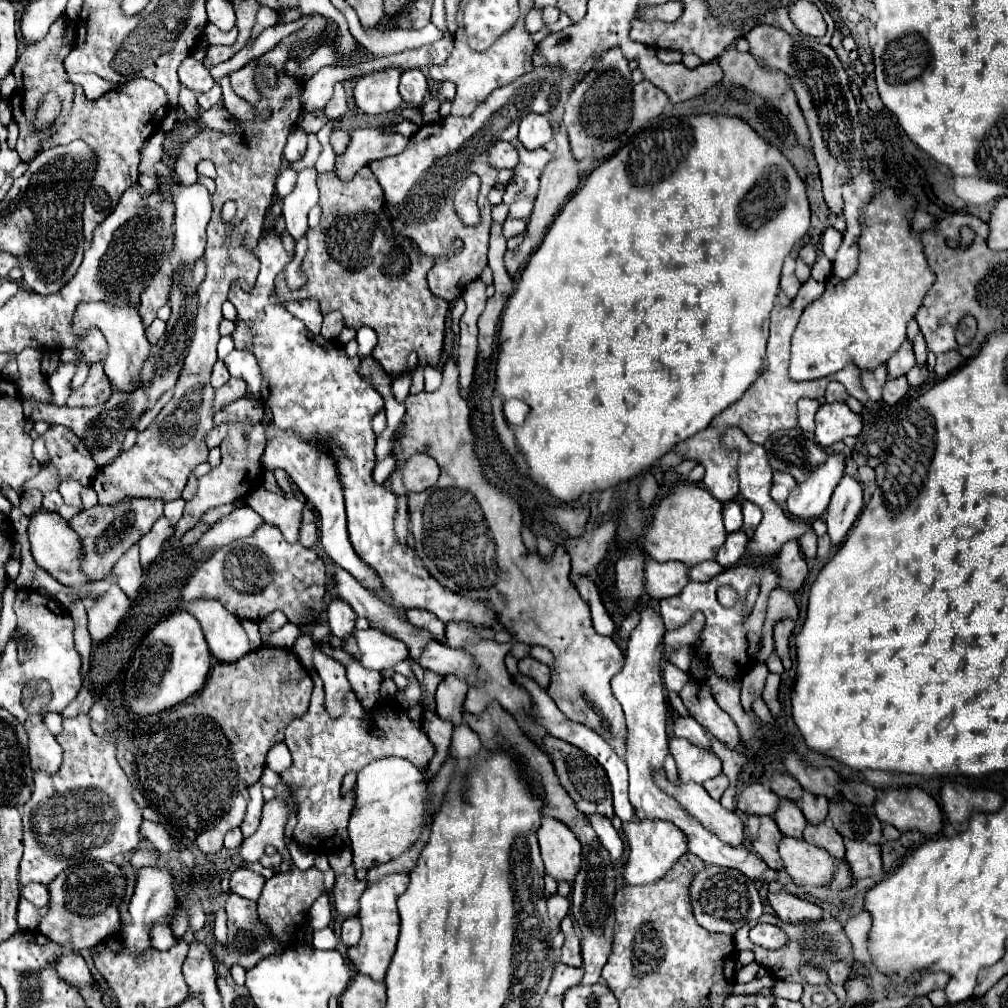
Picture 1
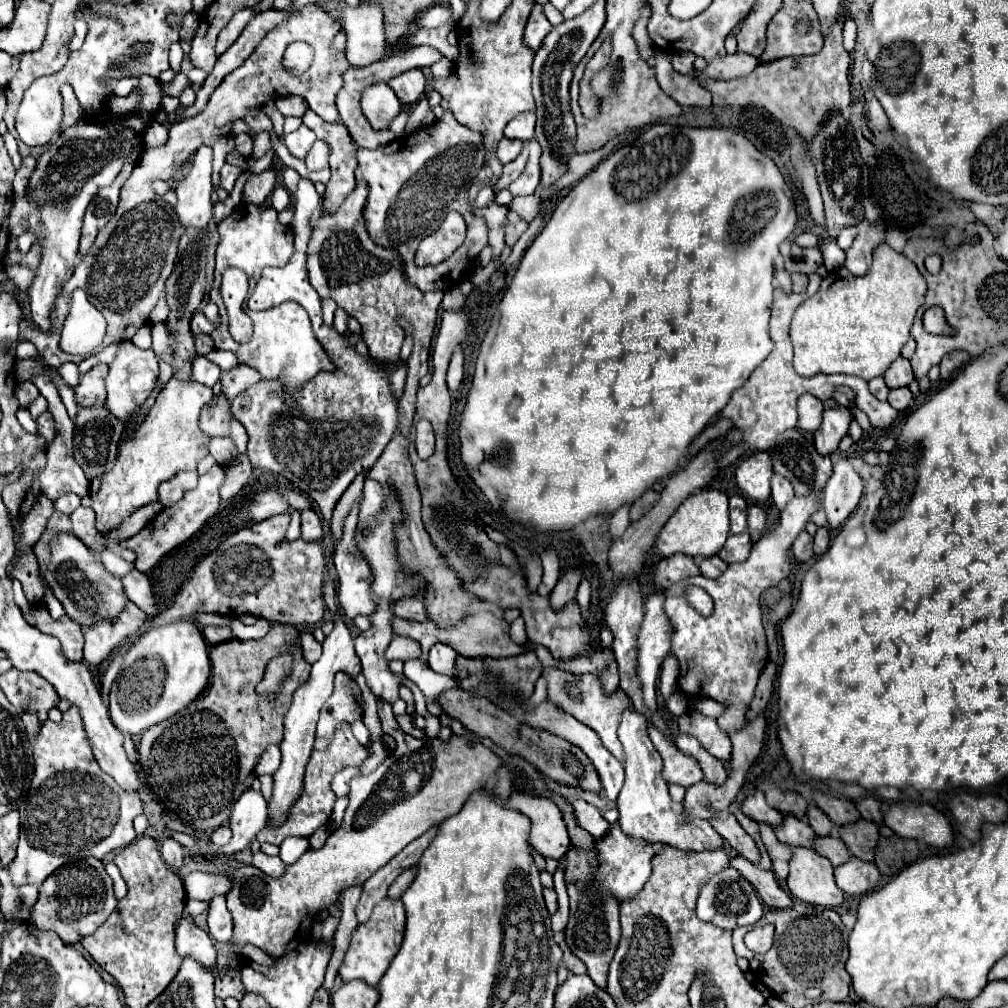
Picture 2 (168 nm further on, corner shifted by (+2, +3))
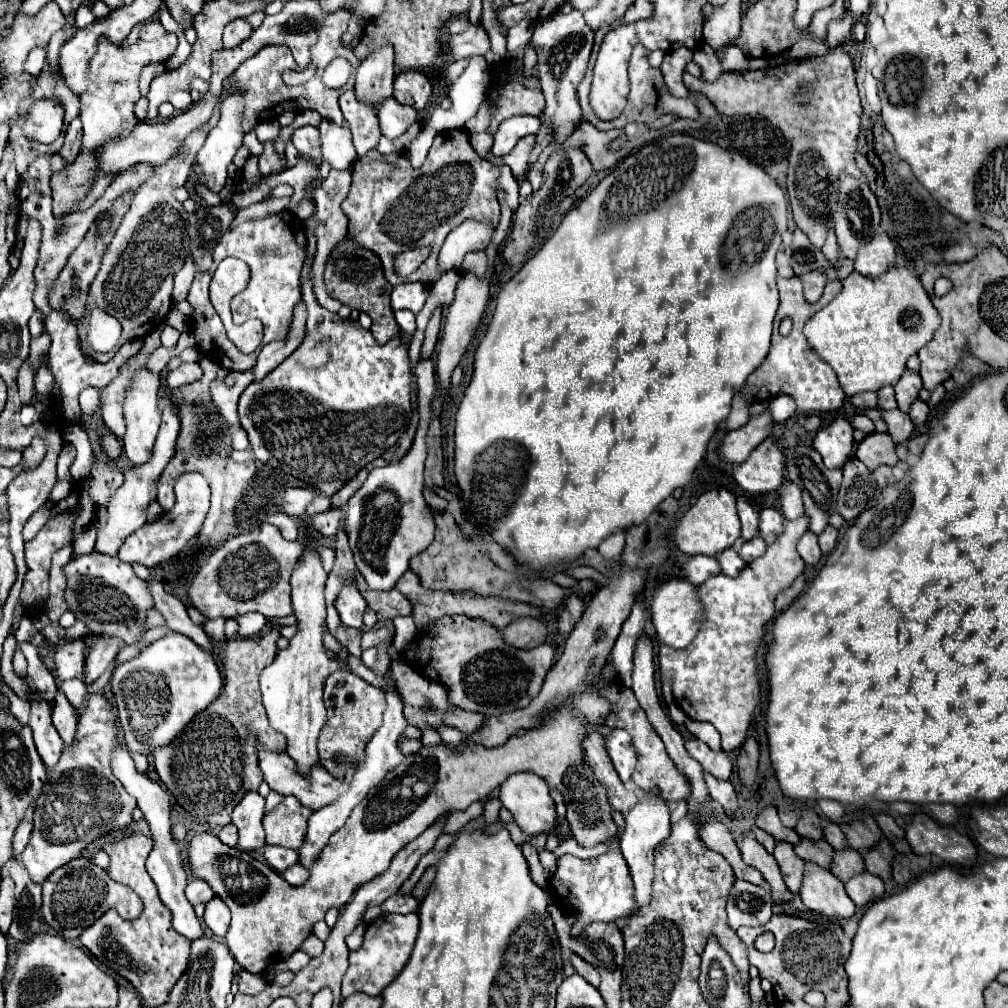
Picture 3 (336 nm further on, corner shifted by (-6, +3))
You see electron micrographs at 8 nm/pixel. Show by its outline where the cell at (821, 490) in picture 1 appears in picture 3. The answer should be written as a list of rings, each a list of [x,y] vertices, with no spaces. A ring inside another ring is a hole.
[[[800,517],[798,521],[786,521],[786,529],[778,537],[776,543],[768,545],[766,553],[760,559],[754,559],[746,565],[746,569],[730,579],[726,575],[710,577],[706,583],[698,587],[698,597],[706,605],[706,619],[694,637],[694,641],[684,649],[672,649],[660,645],[658,649],[658,667],[660,667],[660,681],[672,683],[672,695],[680,709],[694,721],[708,721],[716,727],[722,739],[722,749],[732,753],[736,751],[744,739],[748,725],[752,721],[752,711],[760,703],[760,663],[764,653],[764,631],[766,623],[774,617],[774,599],[776,595],[786,589],[802,571],[804,561],[796,551],[798,539],[808,531],[808,517]]]

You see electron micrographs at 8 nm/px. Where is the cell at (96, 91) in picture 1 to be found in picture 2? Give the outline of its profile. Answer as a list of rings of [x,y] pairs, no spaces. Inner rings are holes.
[[[128,77],[128,79],[116,79],[116,81],[108,81],[108,87],[112,89],[114,95],[128,95],[134,87],[138,85],[136,77]]]

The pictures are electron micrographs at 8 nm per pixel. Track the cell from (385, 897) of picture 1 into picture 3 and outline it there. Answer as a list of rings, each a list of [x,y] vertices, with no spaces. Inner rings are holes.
[[[380,915],[374,919],[364,933],[364,943],[358,951],[350,951],[350,967],[342,981],[342,997],[348,997],[352,993],[366,993],[366,995],[380,995],[384,987],[388,987],[398,973],[404,969],[404,965],[410,959],[410,953],[414,949],[414,941],[418,935],[418,915]]]

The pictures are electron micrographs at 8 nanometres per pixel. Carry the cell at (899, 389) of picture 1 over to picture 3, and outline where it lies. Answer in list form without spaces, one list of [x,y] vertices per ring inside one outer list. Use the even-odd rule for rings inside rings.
[[[914,401],[914,405],[912,405],[912,409],[910,409],[910,413],[908,413],[910,417],[912,417],[912,423],[916,425],[916,427],[924,427],[926,425],[926,419],[928,419],[928,415],[930,415],[930,409],[928,409],[928,405],[924,403],[924,401]]]

